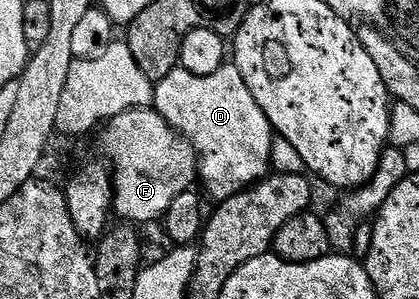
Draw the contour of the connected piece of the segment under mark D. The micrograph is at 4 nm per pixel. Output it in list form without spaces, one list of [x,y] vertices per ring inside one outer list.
[[[225,63],[213,75],[200,77],[180,67],[154,82],[154,86],[153,107],[195,149],[199,158],[197,177],[207,188],[208,198],[215,197],[216,202],[229,199],[272,172],[271,124],[265,111],[257,107],[257,99],[245,87],[245,79],[241,79],[241,71],[234,63]]]

